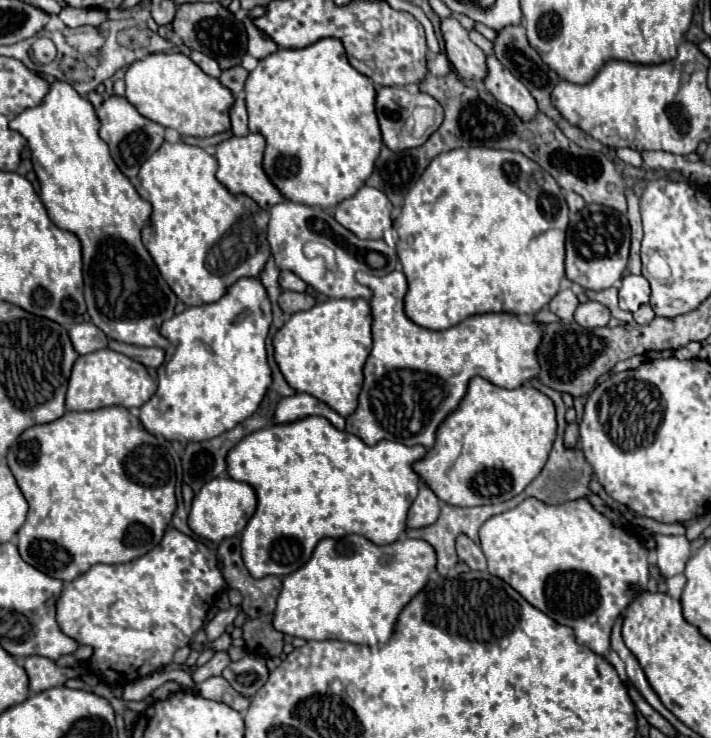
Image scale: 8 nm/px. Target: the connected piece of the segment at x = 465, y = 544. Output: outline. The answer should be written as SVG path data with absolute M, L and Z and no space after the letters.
M460 535L458 541L456 541L456 551L458 551L458 557L470 567L470 569L476 569L476 571L484 571L486 569L486 557L482 553L482 549L478 545L474 545L466 535Z

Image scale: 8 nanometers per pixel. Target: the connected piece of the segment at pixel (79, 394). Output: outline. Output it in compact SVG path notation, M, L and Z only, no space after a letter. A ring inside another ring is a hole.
M100 349L88 355L80 355L72 367L66 393L68 411L94 411L96 407L120 405L120 407L140 407L156 393L156 381L146 373L146 369L132 361L130 357L116 353L112 349Z

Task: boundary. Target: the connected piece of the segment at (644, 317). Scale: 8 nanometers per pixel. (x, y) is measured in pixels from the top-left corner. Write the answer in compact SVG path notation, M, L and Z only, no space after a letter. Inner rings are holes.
M642 305L642 307L634 313L634 321L636 321L636 323L640 323L640 325L650 323L654 317L656 317L656 315L654 315L654 311L652 311L652 307L650 307L650 305Z

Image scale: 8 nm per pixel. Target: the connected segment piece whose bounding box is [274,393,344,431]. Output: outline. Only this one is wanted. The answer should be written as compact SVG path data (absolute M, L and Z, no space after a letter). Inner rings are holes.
M296 393L292 397L284 397L276 407L274 423L292 423L292 419L304 419L308 415L322 415L338 431L344 431L344 417L308 393Z

